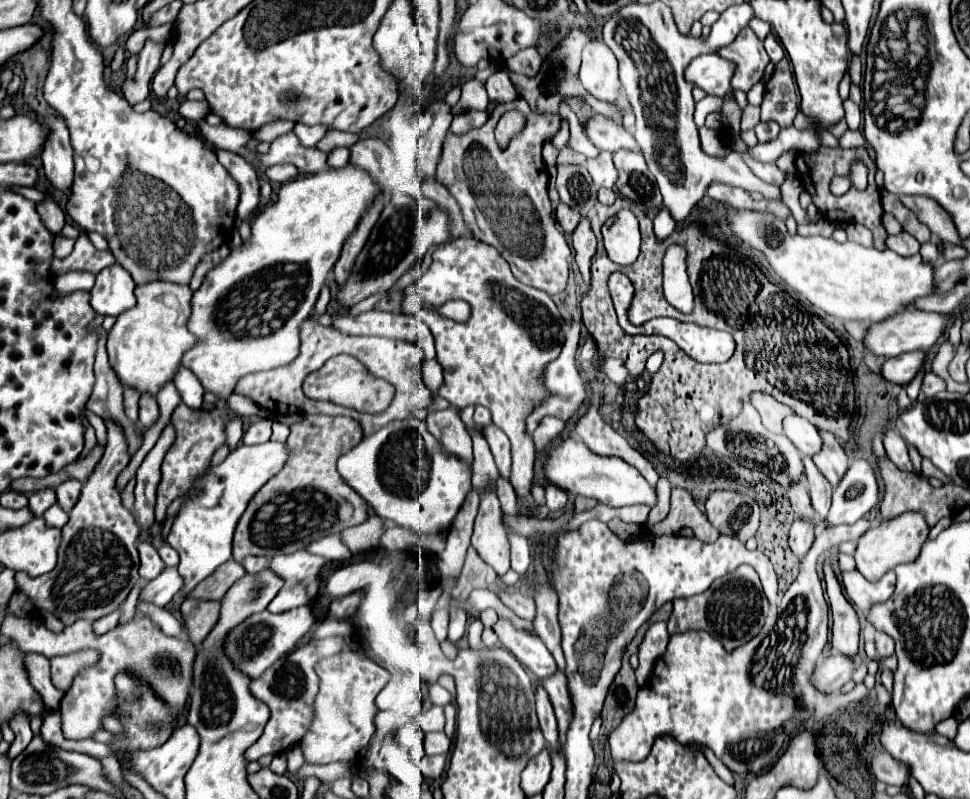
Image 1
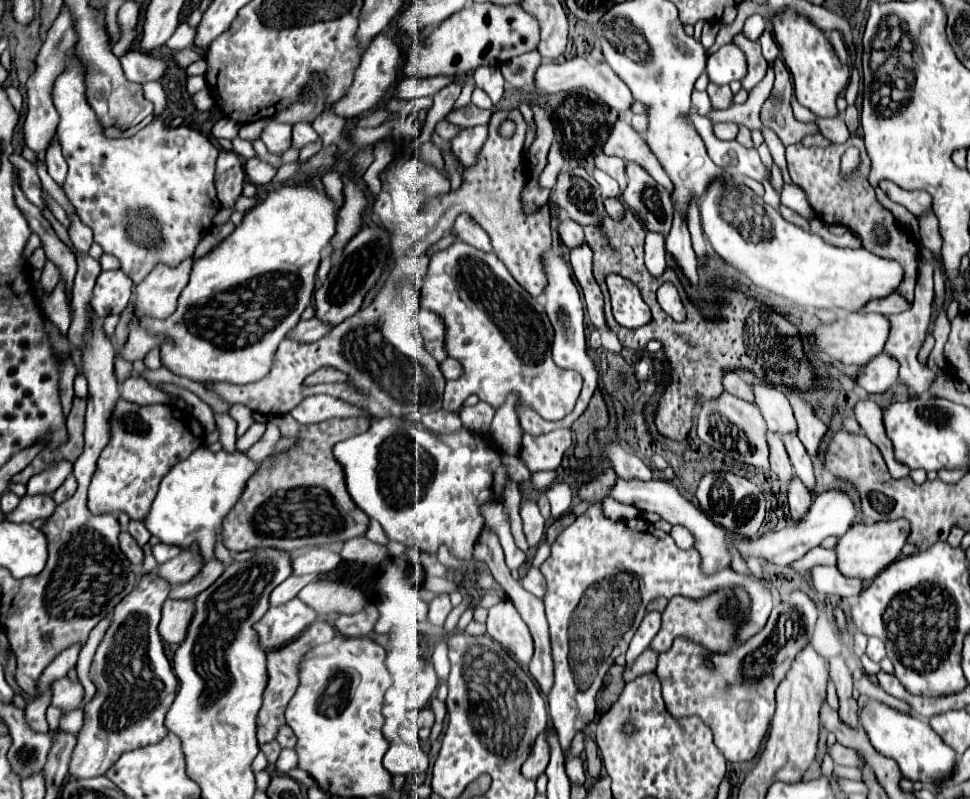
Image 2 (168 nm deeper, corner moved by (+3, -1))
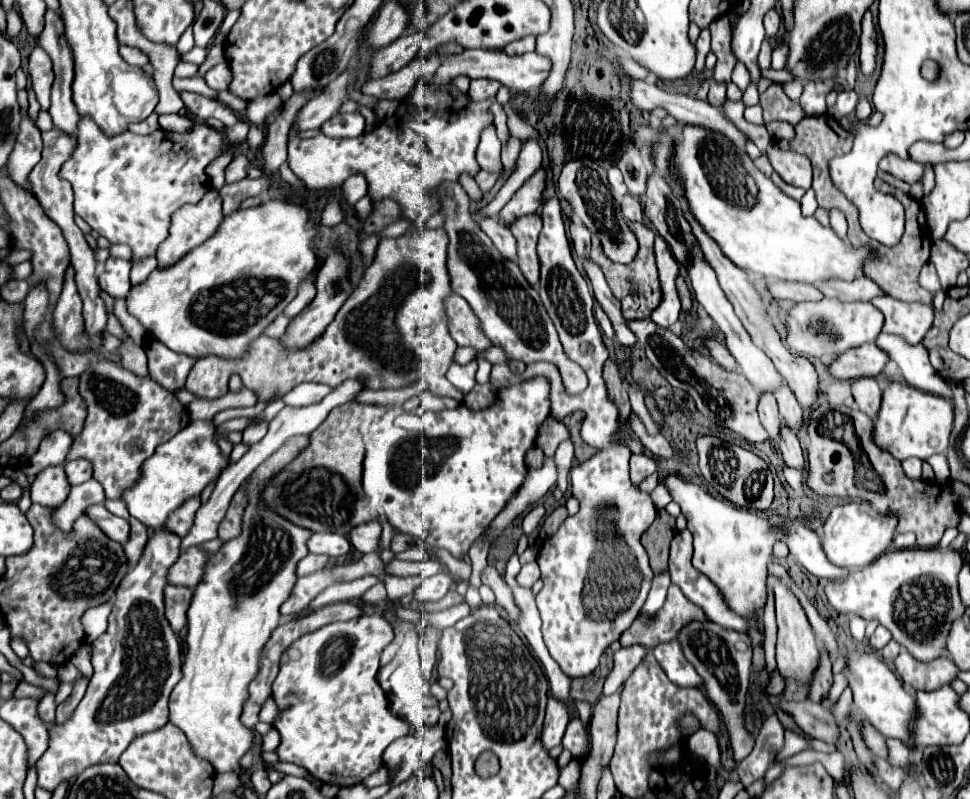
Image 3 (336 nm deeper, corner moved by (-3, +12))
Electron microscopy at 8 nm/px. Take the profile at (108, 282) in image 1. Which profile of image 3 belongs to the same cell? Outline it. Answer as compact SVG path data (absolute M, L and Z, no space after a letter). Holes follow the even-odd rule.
M110 257L100 275L100 289L114 299L124 299L130 291L130 261Z

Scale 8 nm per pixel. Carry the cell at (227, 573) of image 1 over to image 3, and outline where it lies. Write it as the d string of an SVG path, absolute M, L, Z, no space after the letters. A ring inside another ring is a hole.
M190 549L180 555L180 559L174 563L174 569L168 573L170 585L184 585L194 589L198 581L202 579L202 573L210 561L210 553L204 549Z

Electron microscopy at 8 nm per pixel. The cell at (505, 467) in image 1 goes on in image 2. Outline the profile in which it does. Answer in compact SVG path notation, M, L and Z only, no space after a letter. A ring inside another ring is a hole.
M508 394L504 406L496 410L496 416L492 420L490 434L500 444L504 452L518 452L520 450L520 438L524 434L518 416L516 416L516 394Z

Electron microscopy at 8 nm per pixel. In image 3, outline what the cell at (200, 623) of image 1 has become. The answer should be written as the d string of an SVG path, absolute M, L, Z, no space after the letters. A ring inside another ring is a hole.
M168 585L164 589L164 601L166 601L166 619L172 631L178 633L186 625L186 611L192 601L192 589Z

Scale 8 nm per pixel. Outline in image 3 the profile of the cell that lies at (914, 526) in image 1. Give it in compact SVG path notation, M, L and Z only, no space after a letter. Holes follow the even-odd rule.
M848 503L838 505L832 509L832 513L826 517L824 527L820 531L822 547L826 549L826 557L838 565L848 569L862 569L876 561L894 541L894 533L898 527L896 515L882 515L874 511L868 503Z

